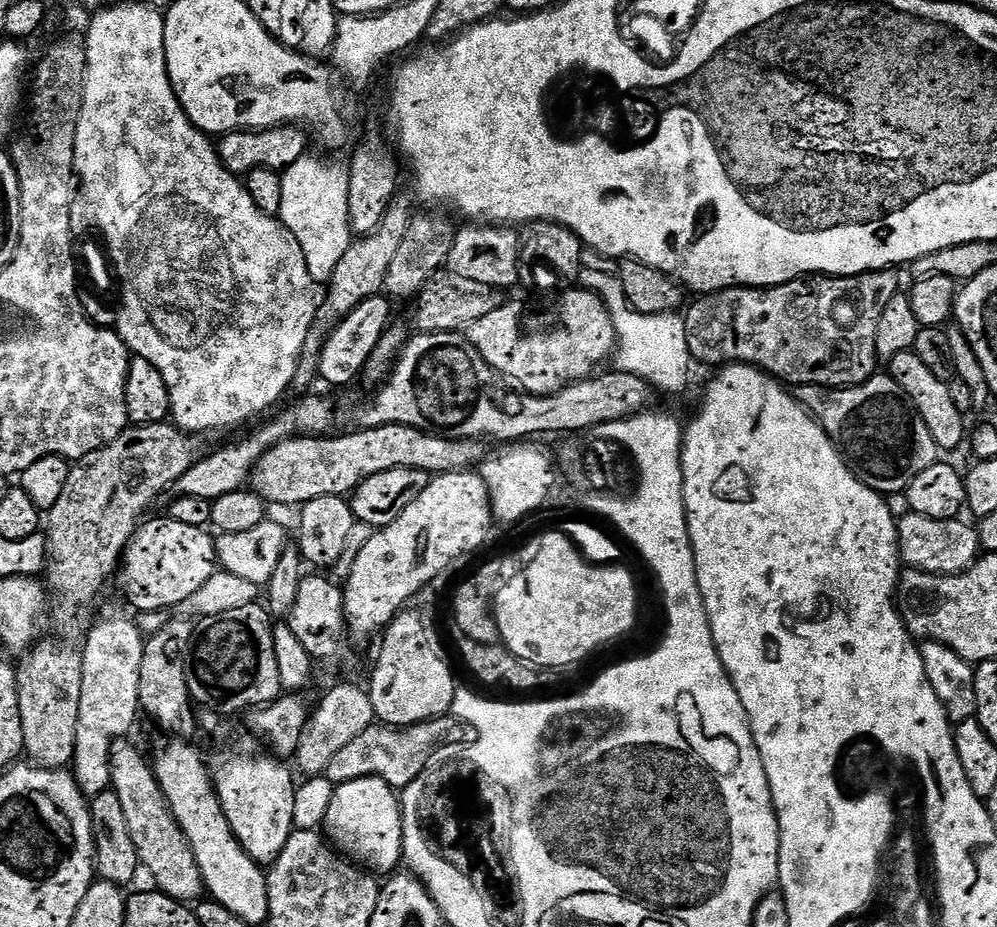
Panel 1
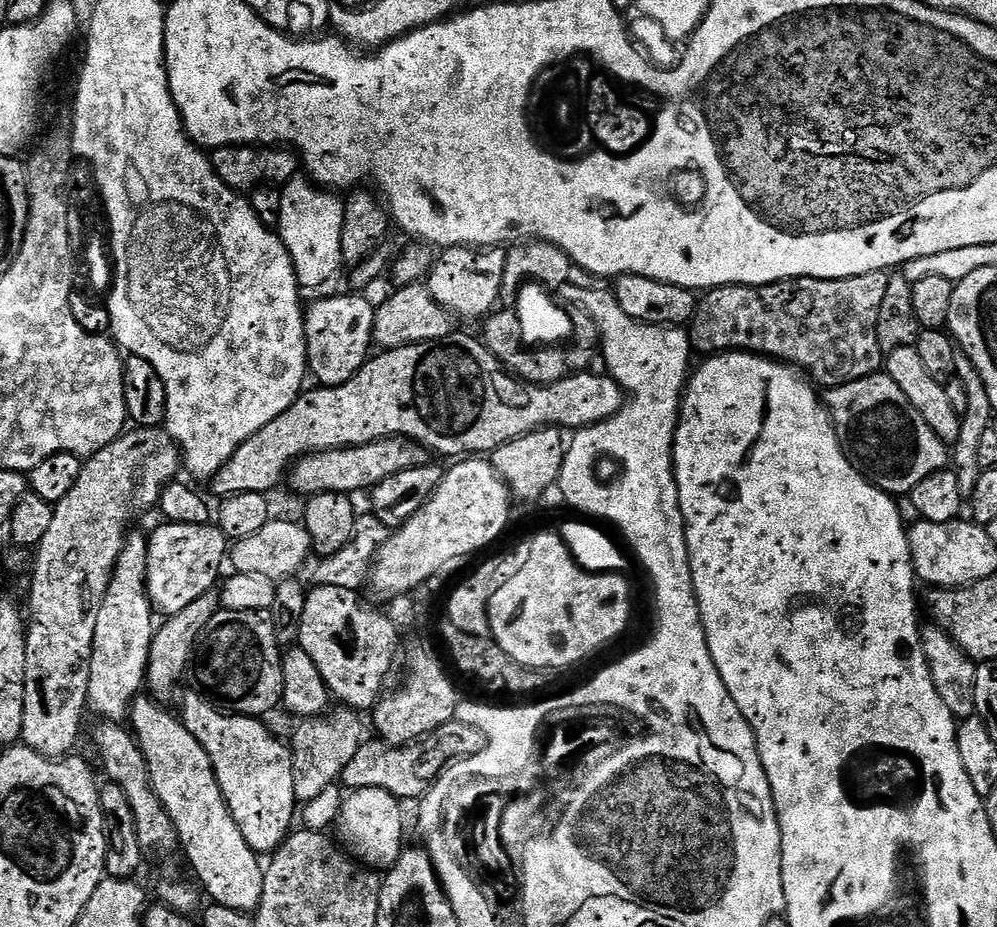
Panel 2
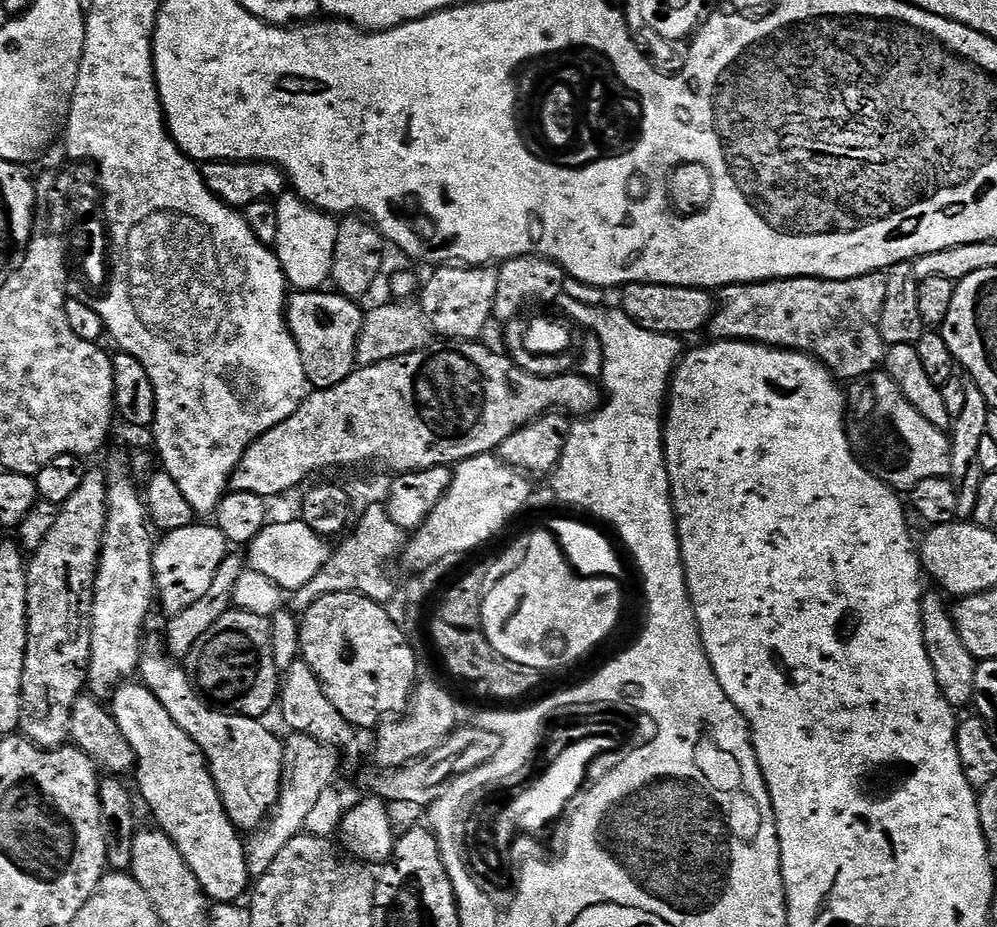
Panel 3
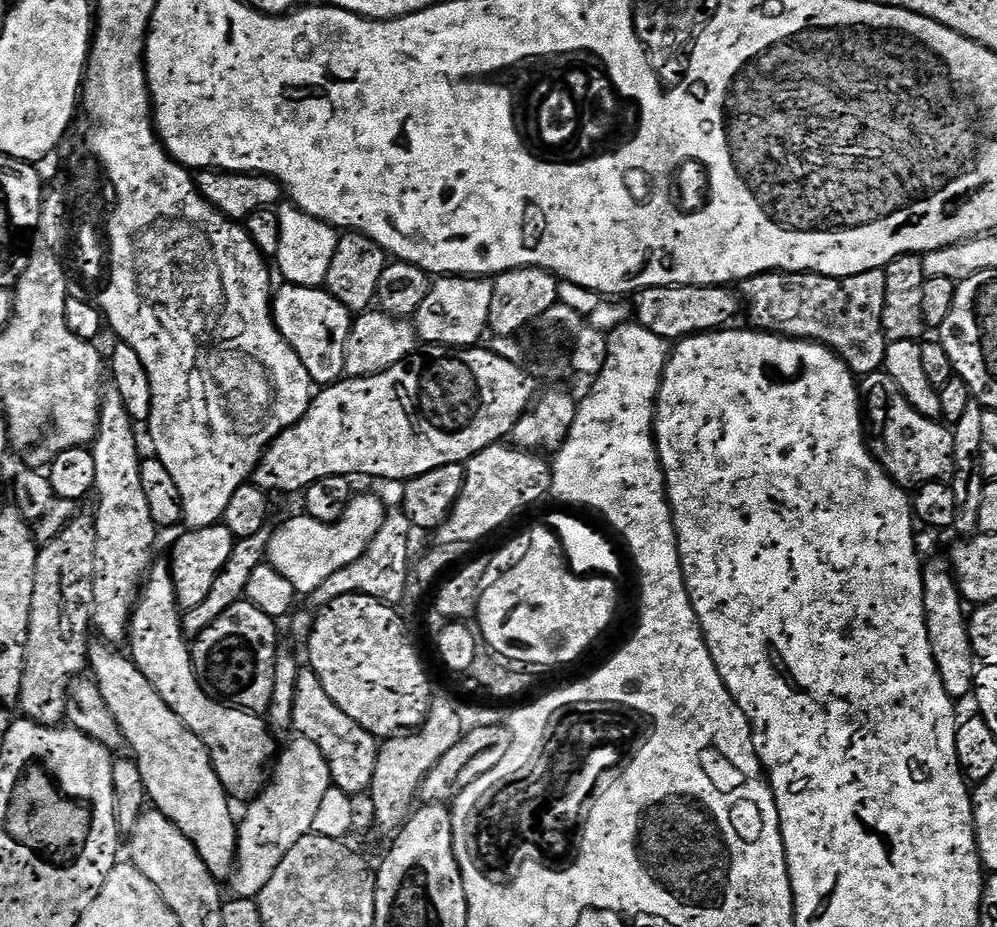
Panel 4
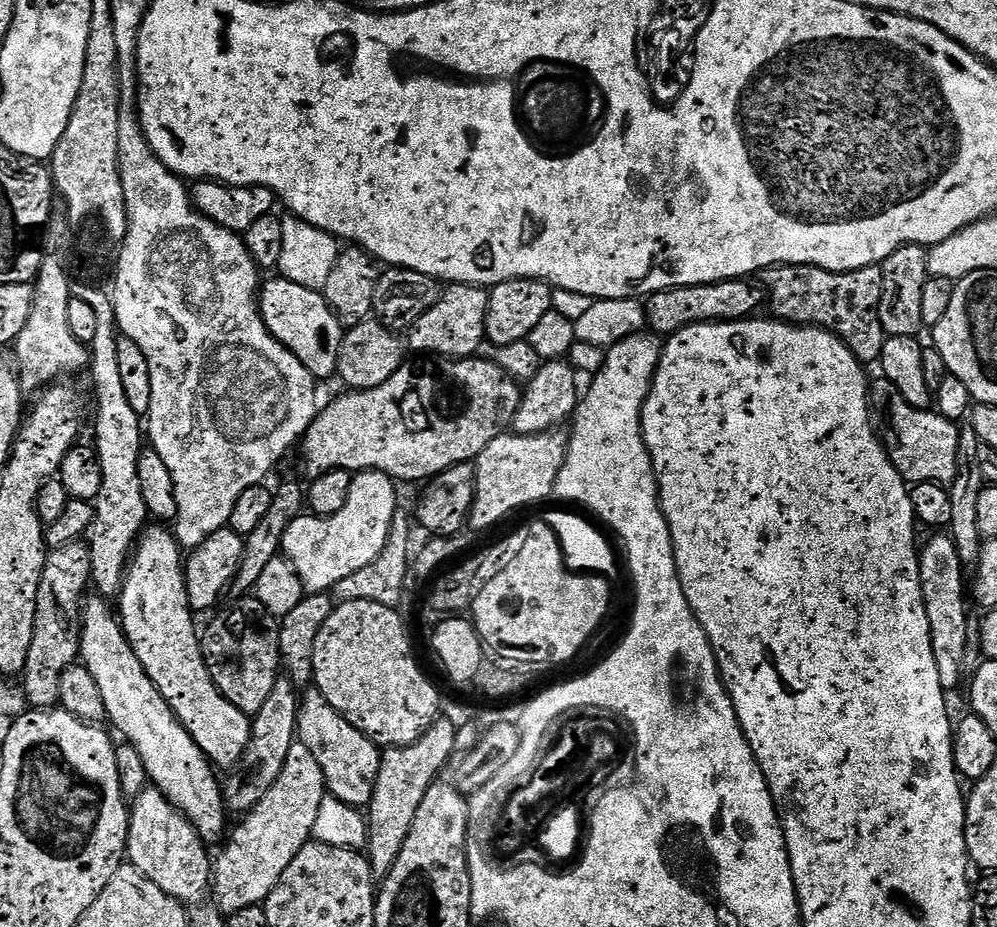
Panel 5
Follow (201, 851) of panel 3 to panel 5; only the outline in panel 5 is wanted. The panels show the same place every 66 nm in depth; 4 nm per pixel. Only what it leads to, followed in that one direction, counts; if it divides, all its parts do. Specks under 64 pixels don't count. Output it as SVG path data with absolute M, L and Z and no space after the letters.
M89 599L82 608L79 659L84 667L90 670L90 674L94 674L94 682L98 682L98 690L102 690L102 702L106 702L110 724L113 724L124 735L123 739L127 743L132 744L138 750L142 762L146 762L149 781L193 824L196 833L202 837L204 843L209 846L215 846L216 843L219 845L225 839L230 816L226 811L222 784L216 781L217 769L202 749L196 745L192 735L181 726L180 719L172 713L172 708L166 702L166 698L162 698L154 682L150 682L146 670L142 670L142 662L138 662L130 642L124 636L124 629L121 628L119 619L114 615L113 605L111 608L108 605L111 603L107 599L95 599Z

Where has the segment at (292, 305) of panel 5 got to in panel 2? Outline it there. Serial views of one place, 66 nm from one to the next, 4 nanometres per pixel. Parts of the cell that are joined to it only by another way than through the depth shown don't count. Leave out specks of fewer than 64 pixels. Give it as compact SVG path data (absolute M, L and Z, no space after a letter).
M364 294L352 295L356 296L328 296L325 300L316 300L312 305L307 305L304 314L304 333L308 347L308 372L311 375L316 375L315 383L325 388L333 388L346 383L370 359L370 353L374 348L372 335L374 334L377 305L371 304L364 297Z

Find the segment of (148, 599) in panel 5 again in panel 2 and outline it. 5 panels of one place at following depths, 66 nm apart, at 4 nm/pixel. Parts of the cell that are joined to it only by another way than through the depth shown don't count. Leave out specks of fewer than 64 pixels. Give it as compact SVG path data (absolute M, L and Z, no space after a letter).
M188 690L184 696L184 716L182 723L190 734L194 734L197 742L211 756L214 774L218 778L218 786L222 790L225 802L228 803L234 822L238 822L238 830L242 830L242 838L258 854L275 853L276 849L288 839L293 831L292 819L298 816L298 801L294 786L294 766L292 765L292 749L284 744L264 725L263 719L254 716L229 714L213 704L207 696L201 696L195 690Z

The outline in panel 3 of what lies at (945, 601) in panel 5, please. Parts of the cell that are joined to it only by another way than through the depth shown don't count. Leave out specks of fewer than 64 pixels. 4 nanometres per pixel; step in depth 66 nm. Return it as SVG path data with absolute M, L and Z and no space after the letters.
M927 591L921 597L922 638L926 654L930 658L930 666L934 666L934 678L938 682L938 690L942 690L942 698L946 698L953 710L961 710L960 708L966 707L967 704L969 707L973 703L978 661L970 654L970 650L966 650L966 642L962 642L962 634L958 634L949 605L946 606L942 600L943 595L936 592Z

